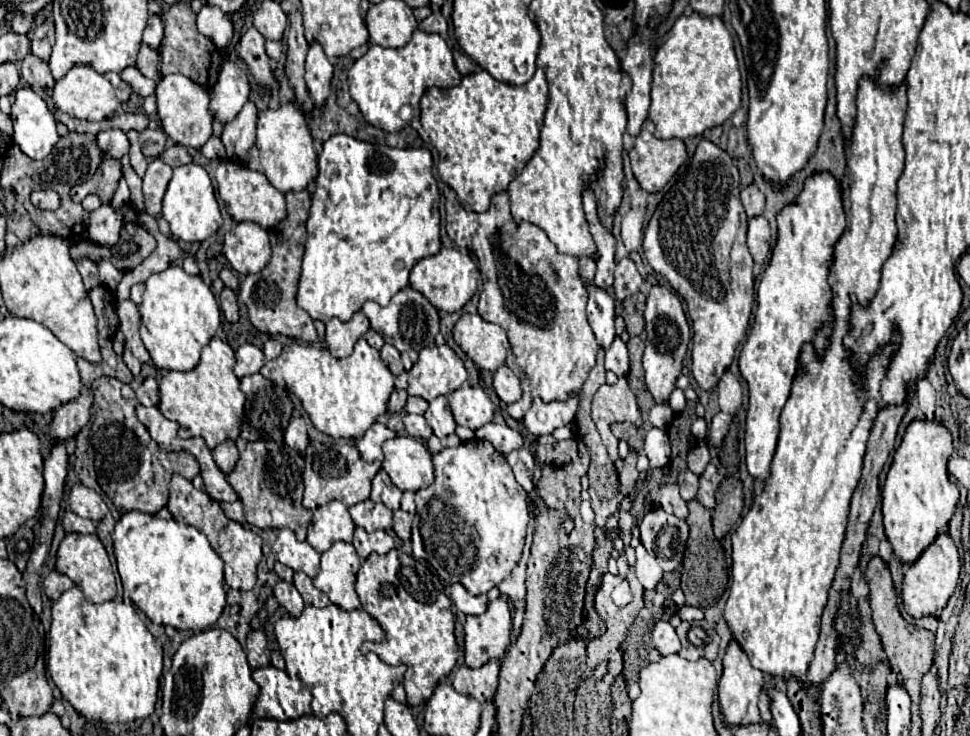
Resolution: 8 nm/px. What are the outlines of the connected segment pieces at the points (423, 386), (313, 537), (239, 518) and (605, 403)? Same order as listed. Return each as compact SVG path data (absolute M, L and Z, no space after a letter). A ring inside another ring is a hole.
M449 346L423 348L419 360L409 370L407 392L431 402L441 394L455 392L465 380L467 370Z
M331 500L319 506L313 514L313 520L307 530L307 542L317 550L325 552L333 542L351 542L355 524L347 512L347 506L339 500Z
M239 500L233 502L233 504L223 502L221 506L223 506L223 512L225 512L231 520L235 520L235 522L243 522L243 504L241 504Z
M619 378L613 386L603 384L593 396L591 414L603 444L607 446L611 458L617 460L617 438L613 436L611 426L617 422L633 422L641 426L641 412L637 408L635 394L627 386L627 380Z

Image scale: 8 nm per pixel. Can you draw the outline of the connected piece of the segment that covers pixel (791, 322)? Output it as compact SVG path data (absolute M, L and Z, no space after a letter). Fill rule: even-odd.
M815 172L803 182L803 190L795 198L793 204L787 204L777 214L777 242L771 252L771 260L761 278L761 286L757 290L757 314L747 342L741 348L739 370L749 384L749 410L747 410L747 430L745 430L745 448L747 448L747 468L749 474L757 480L765 480L769 474L771 458L777 446L779 432L779 414L789 398L793 376L799 368L799 352L805 340L815 342L817 352L825 350L827 338L831 334L833 316L831 316L831 286L827 282L831 250L839 240L847 226L847 216L841 202L839 182L831 172Z

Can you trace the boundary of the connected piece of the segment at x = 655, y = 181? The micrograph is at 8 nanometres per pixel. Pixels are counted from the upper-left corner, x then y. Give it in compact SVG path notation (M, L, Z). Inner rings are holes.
M647 118L635 138L635 146L631 148L629 158L641 188L647 192L659 192L687 160L687 150L679 138L655 138L653 122Z

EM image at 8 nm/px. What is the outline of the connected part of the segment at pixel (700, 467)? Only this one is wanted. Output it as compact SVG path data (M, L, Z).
M699 444L697 448L693 448L691 452L689 452L689 458L687 458L687 462L689 462L689 470L691 472L695 472L697 476L701 476L703 474L703 470L705 470L705 466L709 464L709 452L707 452L707 446L705 444Z

